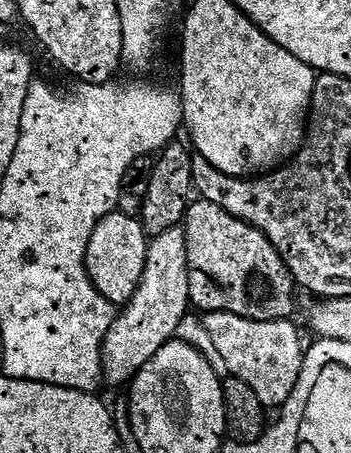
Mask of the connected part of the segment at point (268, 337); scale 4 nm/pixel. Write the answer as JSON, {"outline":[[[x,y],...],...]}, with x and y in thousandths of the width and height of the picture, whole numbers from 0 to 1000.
{"outline":[[[587,691],[578,711],[615,770],[635,781],[655,826],[692,837],[692,845],[704,845],[704,854],[715,854],[715,863],[726,863],[726,872],[738,872],[738,890],[749,890],[758,905],[798,905],[801,896],[818,890],[818,881],[829,881],[829,863],[840,863],[840,845],[852,845],[852,828],[869,799],[869,770],[863,759],[858,762],[858,735],[832,717],[838,711],[823,704],[718,709],[655,691]]]}

